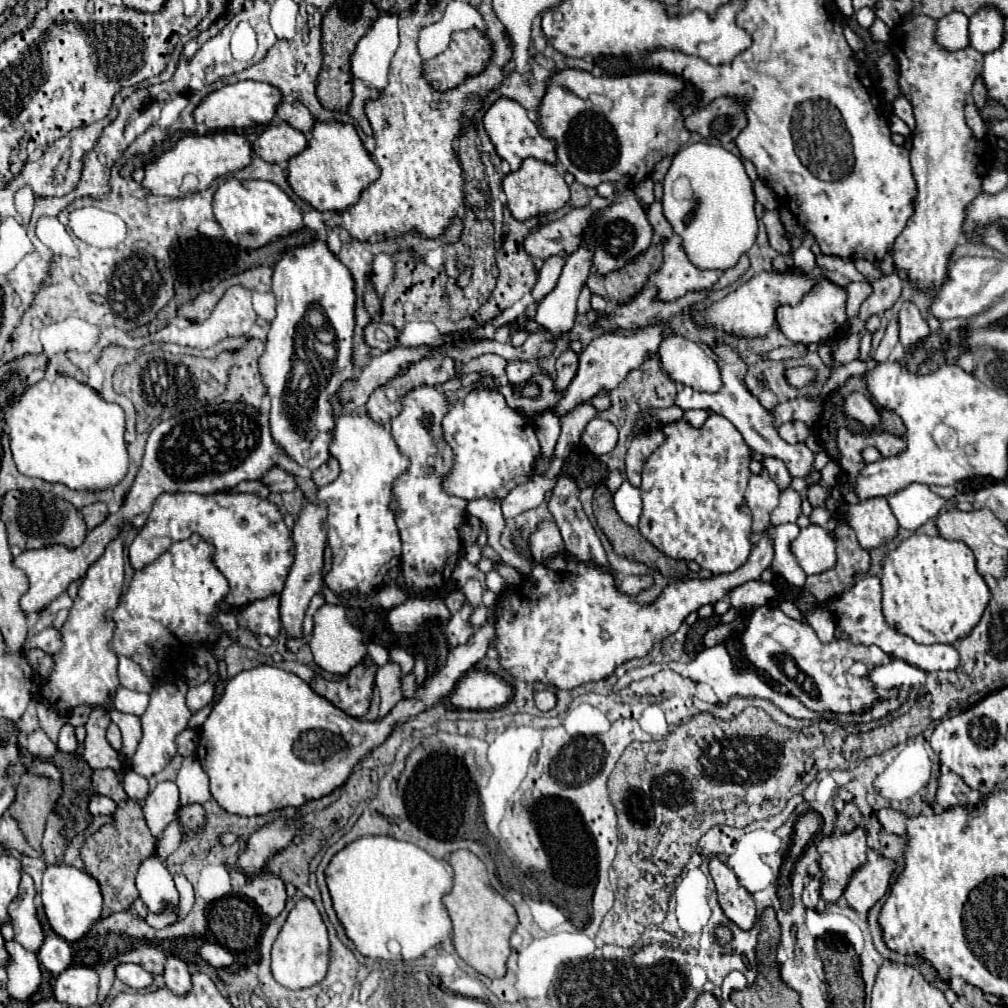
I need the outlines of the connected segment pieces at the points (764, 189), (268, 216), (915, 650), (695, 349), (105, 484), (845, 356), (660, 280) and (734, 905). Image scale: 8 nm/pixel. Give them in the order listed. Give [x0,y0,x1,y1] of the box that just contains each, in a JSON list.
[[753,180,777,210],[213,180,303,250],[831,576,959,672],[659,336,723,392],[5,376,129,490],[835,334,861,364],[649,234,721,300],[709,858,757,930]]

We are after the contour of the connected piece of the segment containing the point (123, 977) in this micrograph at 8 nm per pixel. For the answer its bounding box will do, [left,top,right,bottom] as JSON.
[117,964,153,990]

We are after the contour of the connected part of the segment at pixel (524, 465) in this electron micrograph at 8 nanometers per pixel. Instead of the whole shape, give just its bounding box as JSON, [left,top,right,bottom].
[443,390,541,500]

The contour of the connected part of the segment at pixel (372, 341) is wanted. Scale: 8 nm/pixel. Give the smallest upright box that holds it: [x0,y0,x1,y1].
[365,322,399,352]

